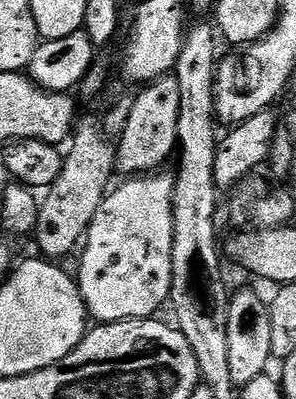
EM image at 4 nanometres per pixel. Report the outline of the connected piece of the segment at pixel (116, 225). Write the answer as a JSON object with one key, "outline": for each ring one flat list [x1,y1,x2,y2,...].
{"outline":[[148,173,138,177,128,178,119,188,111,189,103,199,103,204,97,209,96,216,87,229,85,242,82,244,83,256,79,259,79,275,77,282,79,292,87,306,88,316,99,323,116,323,122,319,149,319,156,314,159,306,166,304,171,297,171,274,173,273,173,191,175,189,174,178,170,174]]}

